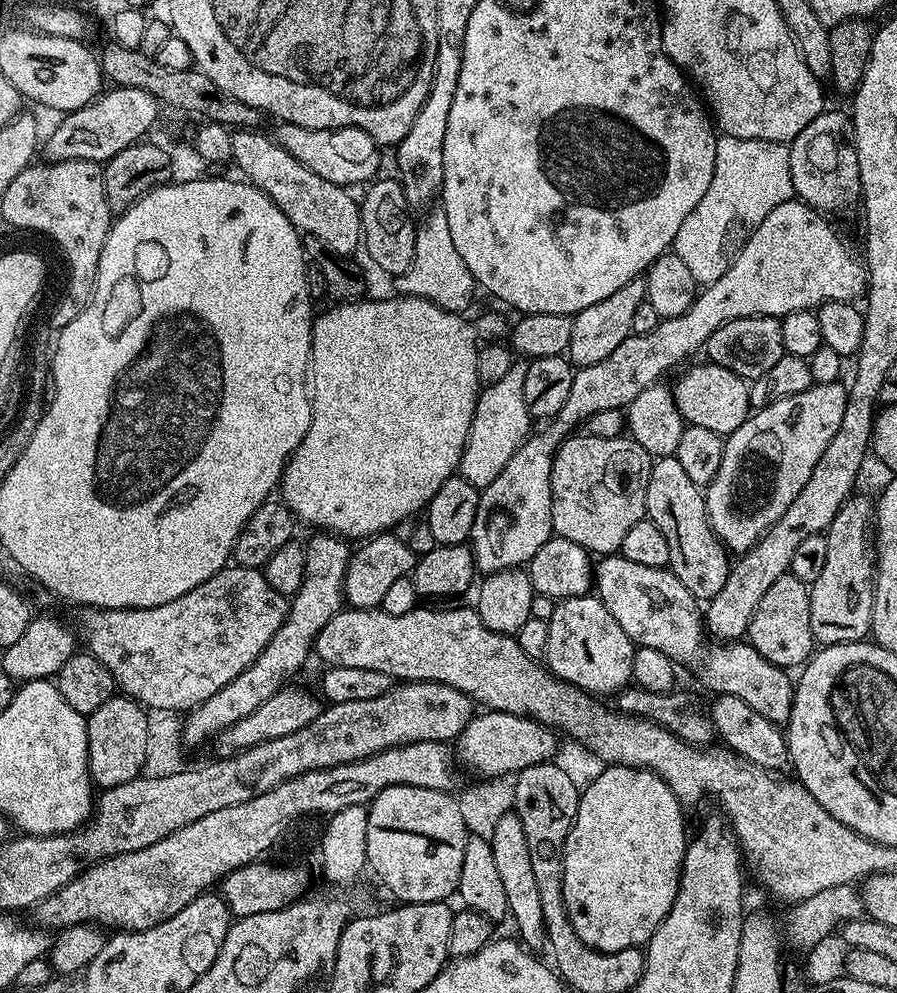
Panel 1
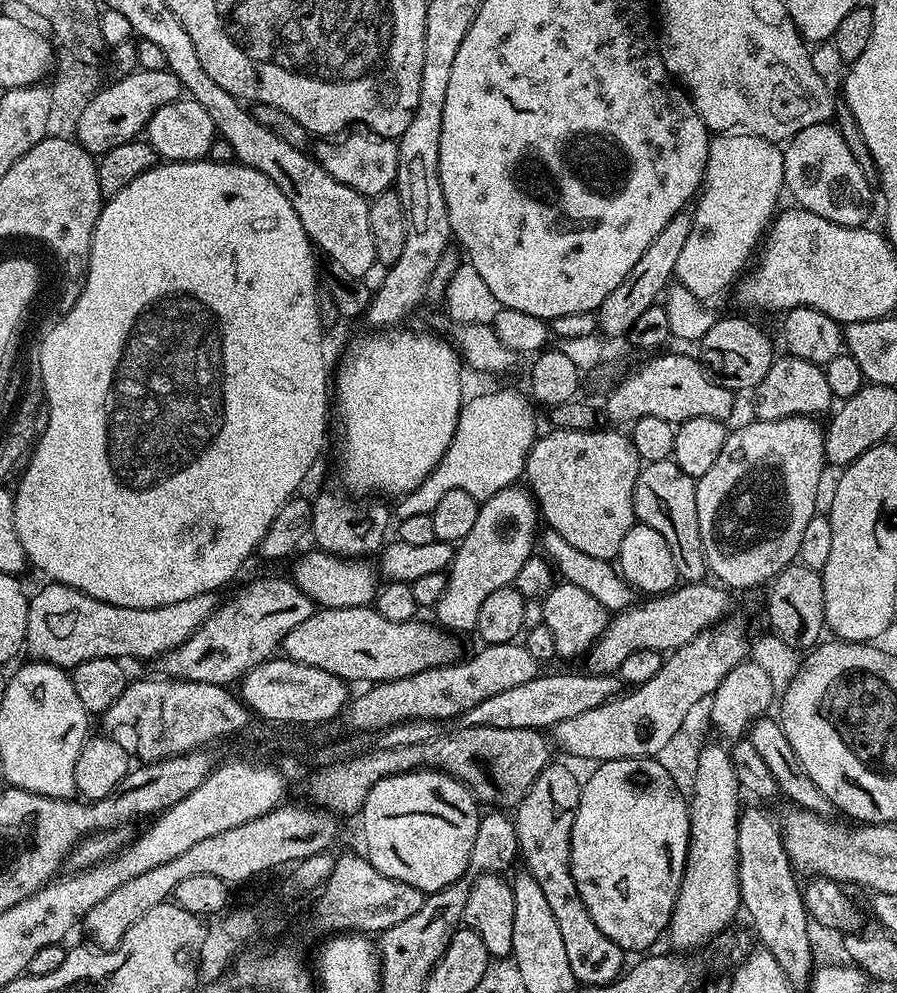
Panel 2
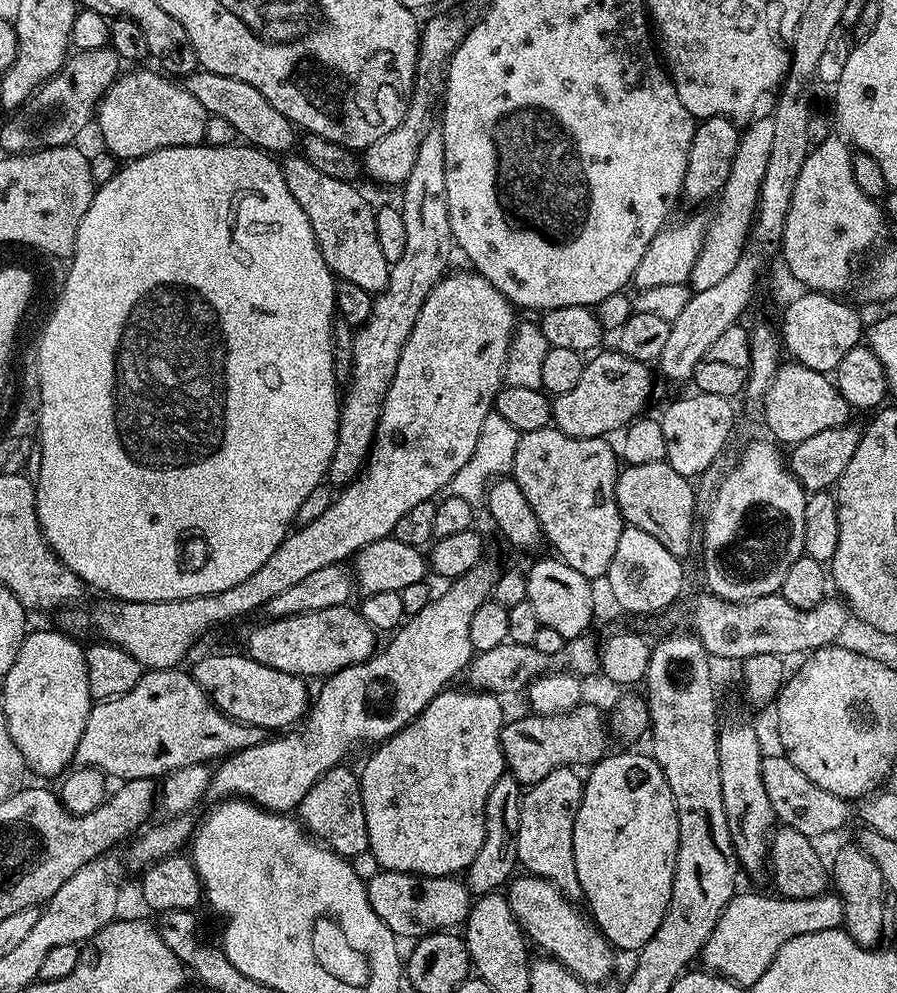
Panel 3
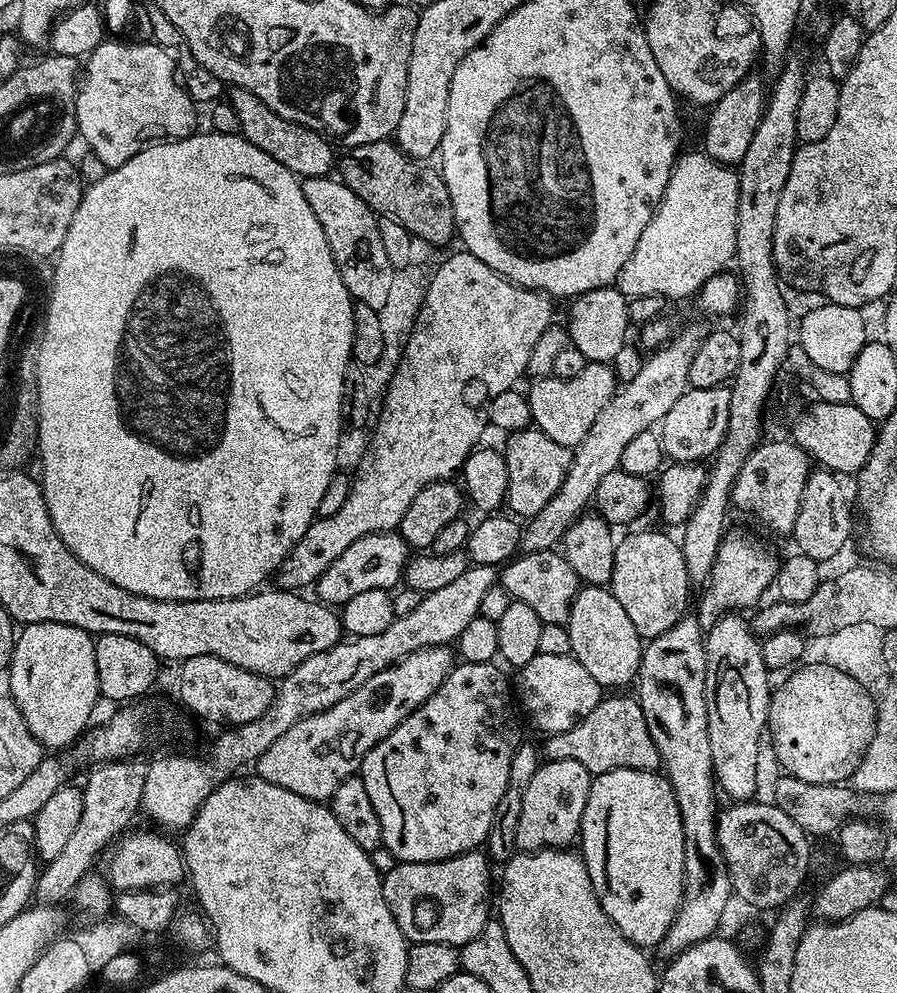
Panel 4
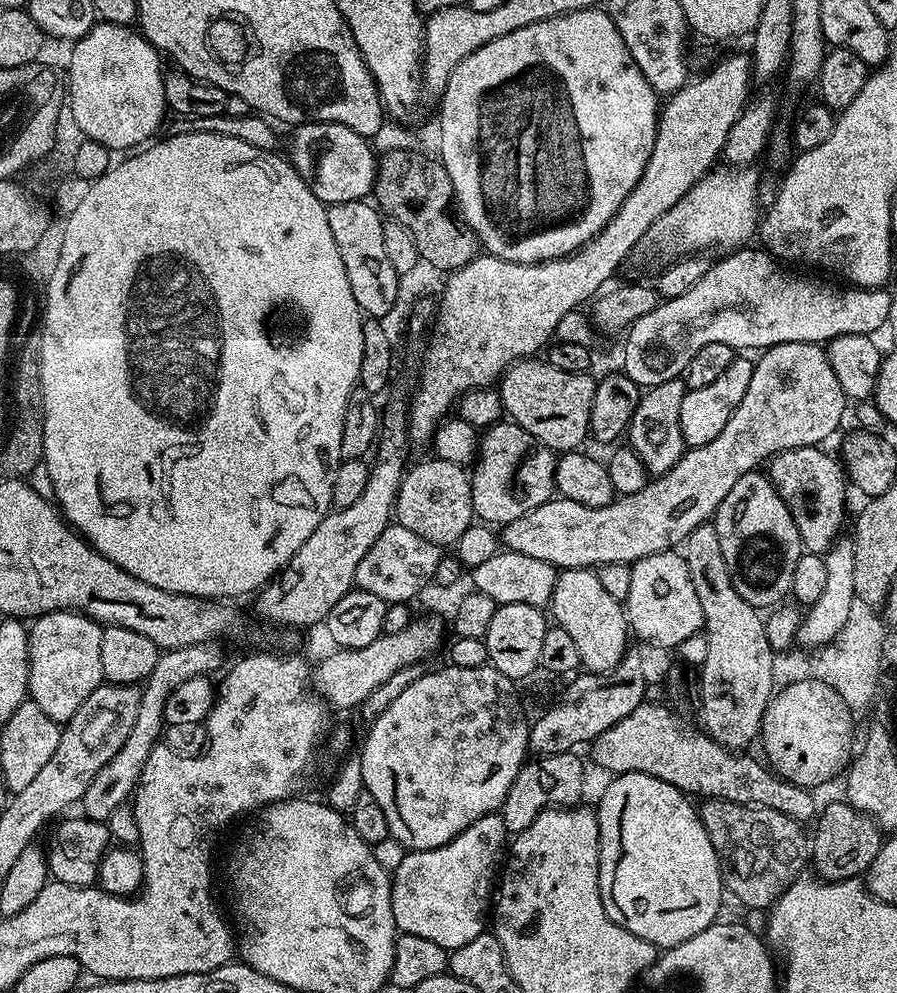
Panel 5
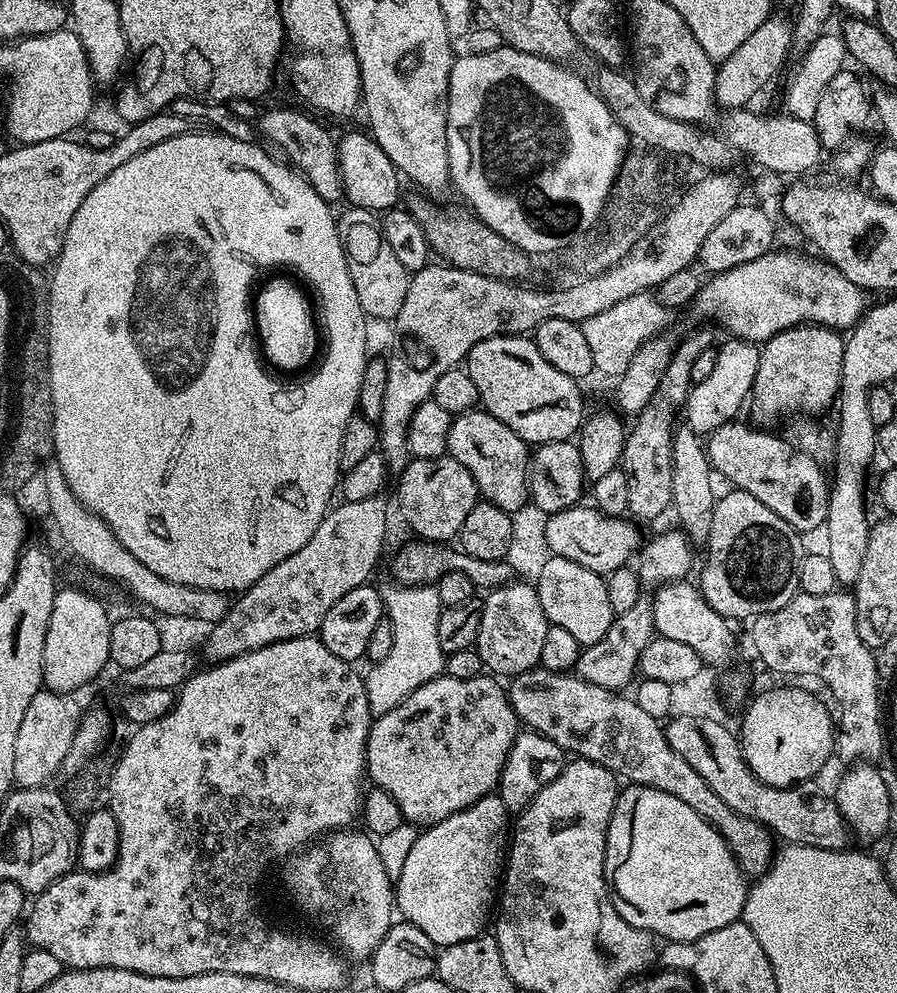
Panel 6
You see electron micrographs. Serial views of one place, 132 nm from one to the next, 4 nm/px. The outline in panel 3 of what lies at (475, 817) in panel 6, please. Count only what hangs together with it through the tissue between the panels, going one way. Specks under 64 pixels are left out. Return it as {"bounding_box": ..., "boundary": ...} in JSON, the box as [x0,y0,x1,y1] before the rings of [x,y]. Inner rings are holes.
{"bounding_box":[367,870,474,938],"boundary":[[[381,870],[367,886],[368,901],[374,906],[374,914],[388,924],[397,938],[419,938],[437,930],[459,929],[468,919],[474,899],[467,883],[456,876],[416,876],[413,872]]]}

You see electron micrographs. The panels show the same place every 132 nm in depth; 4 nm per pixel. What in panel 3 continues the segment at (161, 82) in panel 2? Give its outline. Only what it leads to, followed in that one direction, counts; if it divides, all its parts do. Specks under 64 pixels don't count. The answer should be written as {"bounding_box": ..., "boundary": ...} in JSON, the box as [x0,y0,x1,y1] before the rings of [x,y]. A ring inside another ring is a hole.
{"bounding_box":[184,68,298,154],"boundary":[[[200,68],[185,77],[184,87],[198,102],[202,102],[203,108],[210,116],[218,116],[234,126],[241,135],[239,137],[249,145],[269,154],[277,154],[276,152],[288,154],[295,149],[298,142],[295,125],[285,115],[278,113],[274,106],[270,106],[270,102],[267,102],[266,98],[250,83]]]}

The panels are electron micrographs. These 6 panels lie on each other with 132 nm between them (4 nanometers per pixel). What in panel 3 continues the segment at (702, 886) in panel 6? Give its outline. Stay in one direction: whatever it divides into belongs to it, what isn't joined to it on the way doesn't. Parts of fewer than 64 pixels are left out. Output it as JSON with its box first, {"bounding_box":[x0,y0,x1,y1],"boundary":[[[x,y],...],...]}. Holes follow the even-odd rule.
{"bounding_box":[574,750,678,954],"boundary":[[[620,750],[617,756],[613,754],[605,755],[604,759],[597,760],[591,765],[589,776],[584,780],[584,793],[582,794],[582,802],[578,806],[578,814],[574,818],[574,870],[578,870],[578,882],[583,899],[588,899],[587,911],[590,913],[591,919],[599,928],[602,935],[606,937],[613,949],[620,950],[625,948],[629,954],[635,953],[642,946],[646,946],[646,942],[650,942],[650,938],[654,938],[654,934],[658,930],[658,926],[662,922],[662,918],[666,914],[666,906],[672,897],[672,887],[674,886],[674,870],[676,869],[676,855],[678,854],[678,814],[674,806],[674,798],[670,794],[670,786],[666,782],[666,778],[662,774],[662,770],[658,766],[658,762],[652,759],[651,755],[640,752],[632,752],[636,750]]]}

